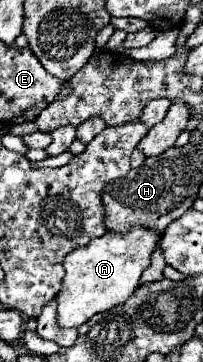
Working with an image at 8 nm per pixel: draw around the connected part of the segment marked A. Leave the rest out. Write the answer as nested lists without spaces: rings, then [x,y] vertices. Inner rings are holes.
[[[142,227],[124,235],[108,231],[104,237],[94,239],[86,247],[78,247],[68,253],[64,257],[66,275],[62,279],[62,289],[56,295],[56,325],[64,329],[78,327],[92,315],[124,303],[140,285],[140,275],[150,265],[150,253],[154,251],[158,239],[160,233]]]

